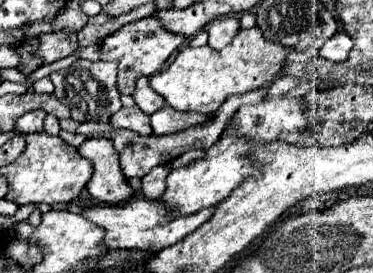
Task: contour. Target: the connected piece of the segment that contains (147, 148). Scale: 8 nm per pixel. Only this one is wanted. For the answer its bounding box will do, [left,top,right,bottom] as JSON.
[76,88,266,178]

